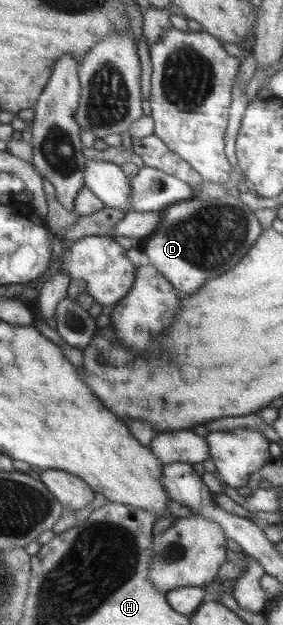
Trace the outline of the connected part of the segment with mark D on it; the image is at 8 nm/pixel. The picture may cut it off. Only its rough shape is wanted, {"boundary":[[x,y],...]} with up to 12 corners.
{"boundary":[[231,194],[160,211],[142,255],[182,298],[257,241]]}

